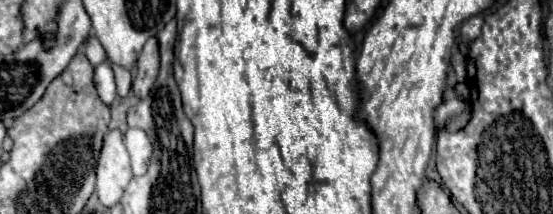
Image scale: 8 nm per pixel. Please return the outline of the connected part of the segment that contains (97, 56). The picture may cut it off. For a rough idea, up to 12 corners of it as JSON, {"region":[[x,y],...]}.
{"region":[[96,35],[84,43],[84,53],[94,67],[106,59]]}

